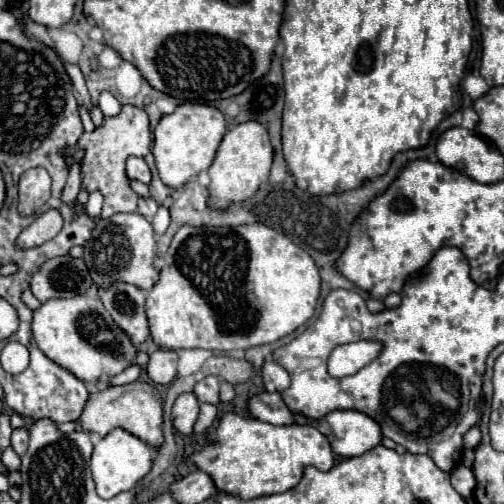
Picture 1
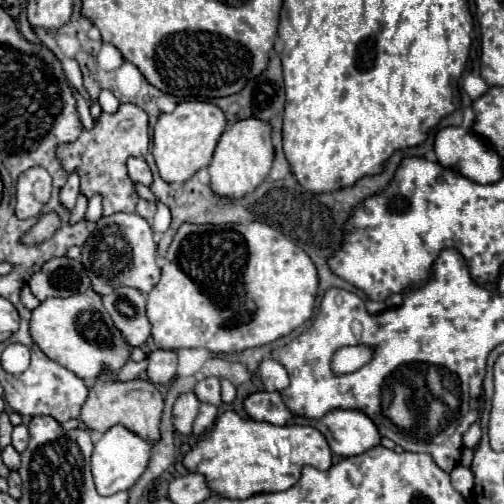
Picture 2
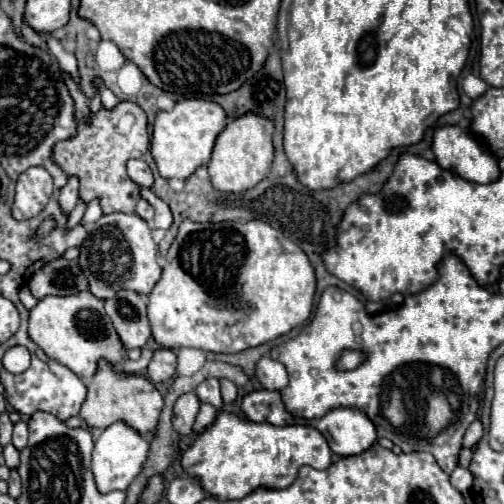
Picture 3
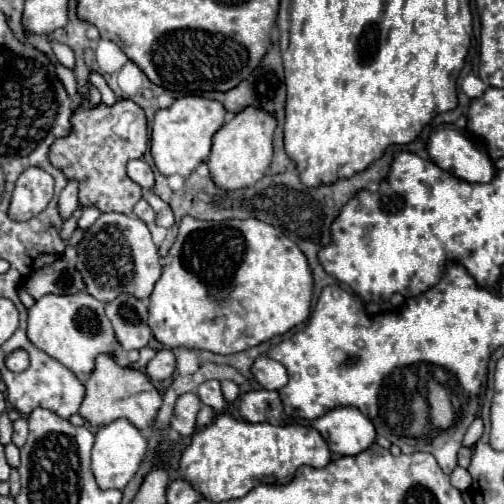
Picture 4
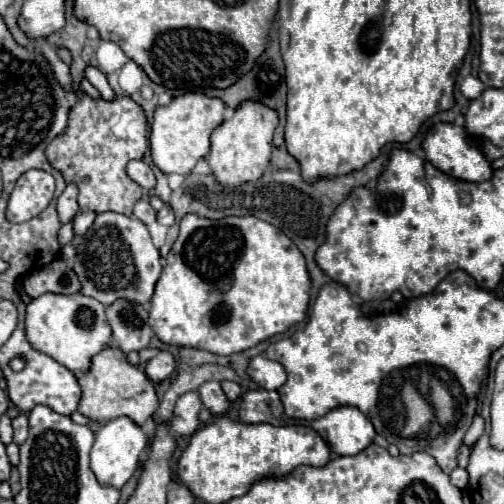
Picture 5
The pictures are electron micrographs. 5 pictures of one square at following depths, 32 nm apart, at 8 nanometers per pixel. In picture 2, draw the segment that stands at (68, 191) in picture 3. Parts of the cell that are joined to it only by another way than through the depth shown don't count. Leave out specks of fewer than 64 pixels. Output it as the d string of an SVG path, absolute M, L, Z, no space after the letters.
M72 172L72 174L68 176L66 186L64 186L62 192L60 192L60 202L62 202L68 210L72 210L74 204L76 204L78 194L80 194L80 176L78 176L76 172Z

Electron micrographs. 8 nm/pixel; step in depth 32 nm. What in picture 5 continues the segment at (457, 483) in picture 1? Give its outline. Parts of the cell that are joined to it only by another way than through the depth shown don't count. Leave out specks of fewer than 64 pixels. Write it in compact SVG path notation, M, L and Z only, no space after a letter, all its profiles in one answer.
M454 468L452 474L450 474L450 480L452 480L452 484L454 484L456 488L464 490L464 488L468 486L468 472L466 472L464 468Z

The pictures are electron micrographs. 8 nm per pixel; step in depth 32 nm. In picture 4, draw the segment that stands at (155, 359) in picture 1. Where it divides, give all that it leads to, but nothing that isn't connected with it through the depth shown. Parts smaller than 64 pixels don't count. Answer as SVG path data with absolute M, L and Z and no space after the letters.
M164 348L164 350L158 350L156 356L148 362L146 366L146 374L152 382L162 382L162 380L168 380L176 370L176 356L172 350Z

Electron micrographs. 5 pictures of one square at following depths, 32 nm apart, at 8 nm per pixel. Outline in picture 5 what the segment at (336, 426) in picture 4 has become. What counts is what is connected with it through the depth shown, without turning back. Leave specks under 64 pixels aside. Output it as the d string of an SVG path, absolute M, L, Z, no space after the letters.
M354 406L330 410L326 416L312 420L312 428L320 432L330 450L340 456L362 452L376 436L372 422Z

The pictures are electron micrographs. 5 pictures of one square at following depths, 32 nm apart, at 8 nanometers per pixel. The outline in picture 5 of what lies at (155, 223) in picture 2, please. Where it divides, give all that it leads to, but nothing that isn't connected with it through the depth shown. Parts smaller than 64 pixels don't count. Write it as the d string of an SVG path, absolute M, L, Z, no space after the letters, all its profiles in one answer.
M148 196L148 200L150 200L152 208L158 214L158 222L164 224L164 226L172 226L174 224L174 212L172 212L172 208L166 202L162 202L160 198L156 198L156 196Z

